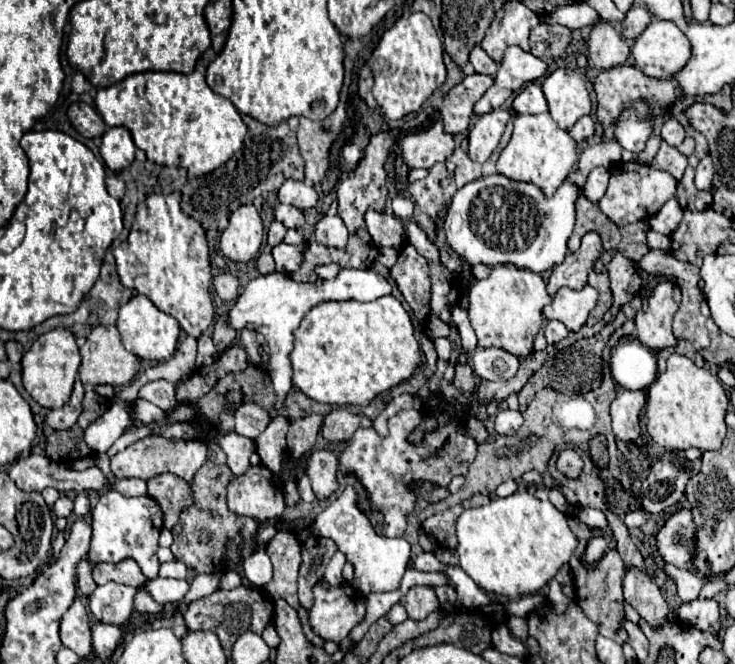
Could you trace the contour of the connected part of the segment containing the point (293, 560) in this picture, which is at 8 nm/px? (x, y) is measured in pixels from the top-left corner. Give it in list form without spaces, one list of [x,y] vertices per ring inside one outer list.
[[[279,531],[267,543],[267,555],[273,561],[273,579],[265,587],[267,595],[277,601],[285,599],[293,609],[299,609],[297,599],[297,571],[301,565],[301,547],[299,537],[291,531]]]

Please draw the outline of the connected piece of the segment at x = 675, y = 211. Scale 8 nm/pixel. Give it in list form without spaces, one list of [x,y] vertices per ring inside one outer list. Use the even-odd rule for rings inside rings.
[[[671,197],[651,219],[649,219],[649,225],[653,231],[661,233],[661,235],[671,235],[677,227],[679,227],[679,221],[683,217],[683,209],[679,207],[679,203],[675,201],[675,197]]]

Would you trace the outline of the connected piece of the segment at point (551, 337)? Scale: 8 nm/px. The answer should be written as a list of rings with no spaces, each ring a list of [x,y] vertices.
[[[549,321],[545,325],[545,337],[547,337],[547,343],[559,343],[561,339],[565,339],[569,335],[567,327],[561,323],[561,321]]]

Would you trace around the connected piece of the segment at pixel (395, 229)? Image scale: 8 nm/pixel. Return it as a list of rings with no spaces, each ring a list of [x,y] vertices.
[[[371,211],[365,215],[365,221],[369,227],[369,235],[373,237],[377,247],[397,247],[403,243],[405,231],[401,219],[387,213]]]

